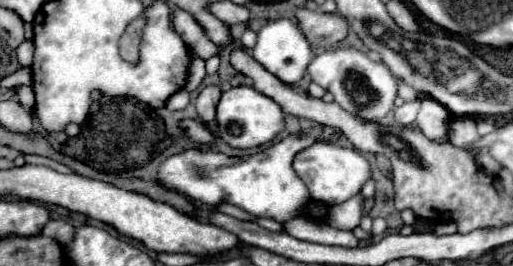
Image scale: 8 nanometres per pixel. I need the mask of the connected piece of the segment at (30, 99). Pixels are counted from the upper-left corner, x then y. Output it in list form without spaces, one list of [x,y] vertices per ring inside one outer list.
[[[17,87],[17,97],[25,109],[31,109],[35,105],[35,95],[31,87]]]

